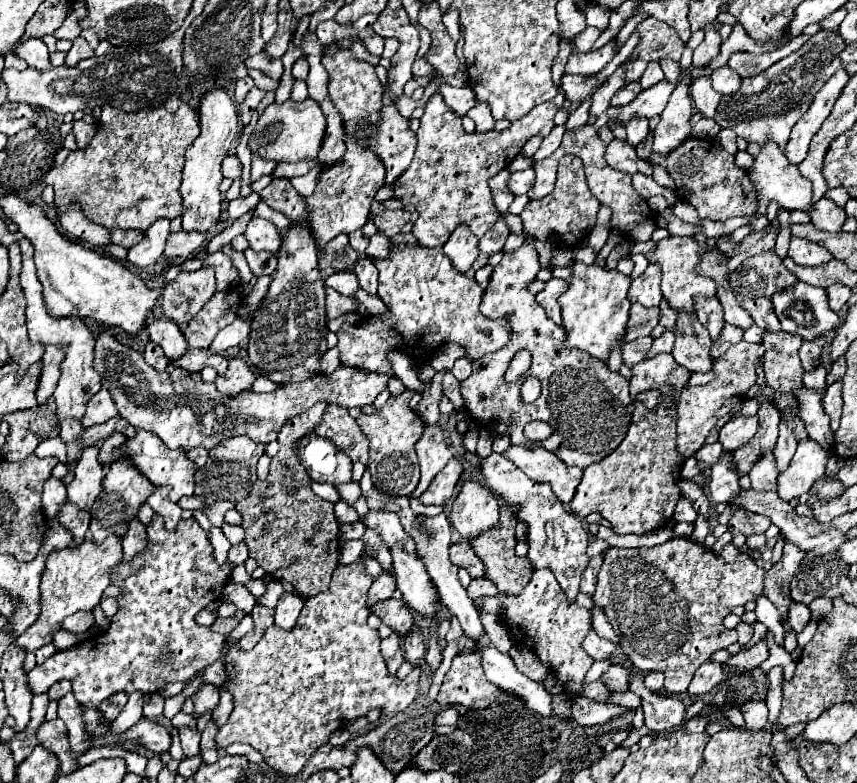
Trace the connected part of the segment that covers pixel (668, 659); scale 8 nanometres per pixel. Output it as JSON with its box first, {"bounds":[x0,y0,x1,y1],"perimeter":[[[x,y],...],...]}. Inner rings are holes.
{"bounds":[592,537,766,693],"perimeter":[[[672,537],[662,545],[638,549],[608,547],[602,557],[604,563],[592,599],[598,607],[604,607],[616,635],[620,635],[618,647],[630,659],[632,667],[642,673],[662,671],[666,675],[664,689],[668,693],[684,693],[700,663],[704,663],[714,651],[726,649],[738,641],[738,633],[726,629],[722,619],[730,615],[734,607],[758,599],[764,589],[766,571],[758,567],[750,555],[740,553],[736,561],[726,563],[720,555],[714,555],[710,549],[700,547],[690,539]]]}

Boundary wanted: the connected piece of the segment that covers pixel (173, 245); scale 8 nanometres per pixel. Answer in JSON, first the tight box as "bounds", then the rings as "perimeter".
{"bounds":[164,231,206,259],"perimeter":[[[188,231],[170,233],[170,237],[166,241],[164,257],[168,257],[168,259],[188,259],[204,243],[206,243],[206,235],[204,233],[188,233]]]}

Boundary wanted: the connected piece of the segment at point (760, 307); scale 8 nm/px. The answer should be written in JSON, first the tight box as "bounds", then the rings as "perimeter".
{"bounds":[730,251,800,331],"perimeter":[[[766,251],[754,257],[748,257],[744,263],[740,263],[740,267],[730,275],[730,287],[736,295],[736,301],[750,313],[750,317],[754,319],[754,323],[764,329],[764,331],[780,331],[780,323],[774,317],[772,311],[772,295],[780,289],[792,287],[796,285],[800,279],[796,279],[796,275],[792,275],[780,261],[780,257],[776,255],[776,251]]]}

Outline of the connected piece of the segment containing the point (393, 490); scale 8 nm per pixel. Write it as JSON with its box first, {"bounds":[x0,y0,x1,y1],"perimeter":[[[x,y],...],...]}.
{"bounds":[356,391,424,495],"perimeter":[[[406,391],[398,397],[390,397],[388,403],[378,409],[374,415],[360,415],[356,421],[364,435],[370,441],[370,457],[368,457],[368,471],[372,473],[372,483],[384,491],[386,495],[410,495],[420,479],[418,457],[414,451],[416,441],[424,433],[424,421],[416,411],[410,409],[408,401],[412,399],[414,391]]]}

